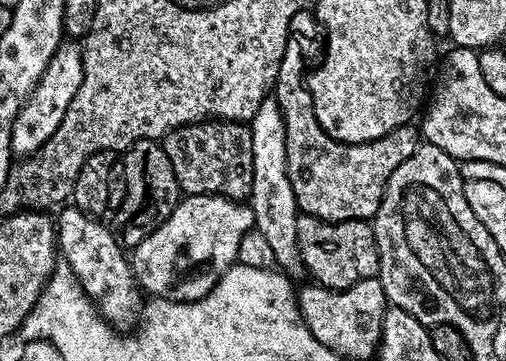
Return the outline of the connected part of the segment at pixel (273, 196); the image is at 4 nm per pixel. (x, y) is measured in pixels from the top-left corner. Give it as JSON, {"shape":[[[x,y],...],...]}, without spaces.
{"shape":[[[264,99],[258,114],[254,114],[254,118],[250,121],[250,127],[254,150],[254,182],[250,207],[256,216],[255,228],[266,237],[268,245],[274,250],[276,264],[289,277],[296,278],[296,275],[302,272],[296,225],[298,209],[286,170],[286,126],[275,99]]]}

